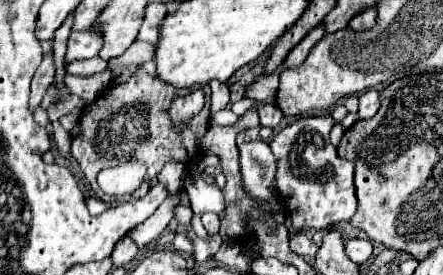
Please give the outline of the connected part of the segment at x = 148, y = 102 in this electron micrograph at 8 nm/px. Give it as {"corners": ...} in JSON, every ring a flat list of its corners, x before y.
{"corners":[[140,69,136,75,130,77,128,83,110,87,110,93,100,97,94,105,92,105,92,113,88,113,88,117,80,119,82,125,82,133,72,141,72,155,74,159,80,163,84,175,88,177,92,189,98,193,98,197,102,201,110,201,114,203,114,197,106,197,96,183,96,175,102,169,120,165,126,159,134,157,139,161,144,161,147,165,147,175,133,196,141,198,150,189,150,179,156,177,164,165,164,160,176,159,182,162,186,167,187,163,191,163,200,153,198,151,198,139,206,133,208,129,208,85,206,85,206,105,204,109,194,115,188,123,188,127,184,131,176,131,172,127,172,119,168,115,170,103,182,95,180,89,172,89,170,85,156,85,156,79,150,77,144,69]]}

